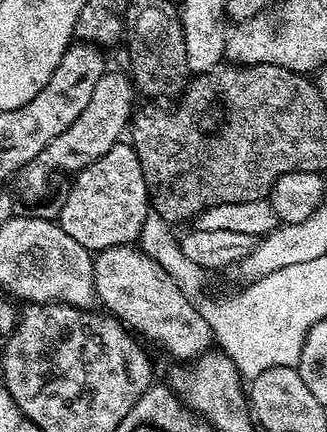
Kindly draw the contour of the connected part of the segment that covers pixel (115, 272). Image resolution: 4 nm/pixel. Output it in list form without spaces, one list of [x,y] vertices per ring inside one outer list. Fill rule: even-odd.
[[[121,244],[105,248],[93,257],[93,261],[95,297],[100,304],[102,300],[103,306],[107,308],[105,311],[113,319],[121,322],[127,329],[133,330],[139,337],[147,336],[150,340],[159,340],[174,355],[186,356],[182,358],[197,358],[211,347],[209,344],[214,340],[214,332],[202,317],[201,311],[190,305],[191,297],[183,291],[178,281],[166,273],[148,254],[142,252],[140,247]]]

